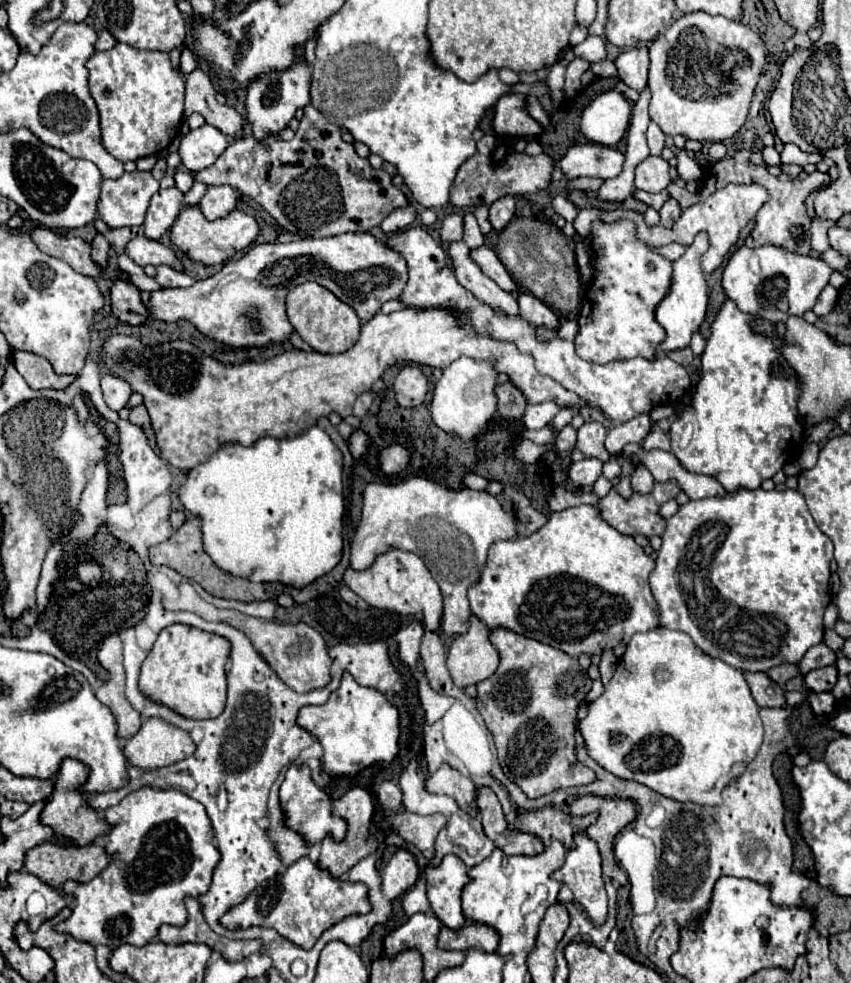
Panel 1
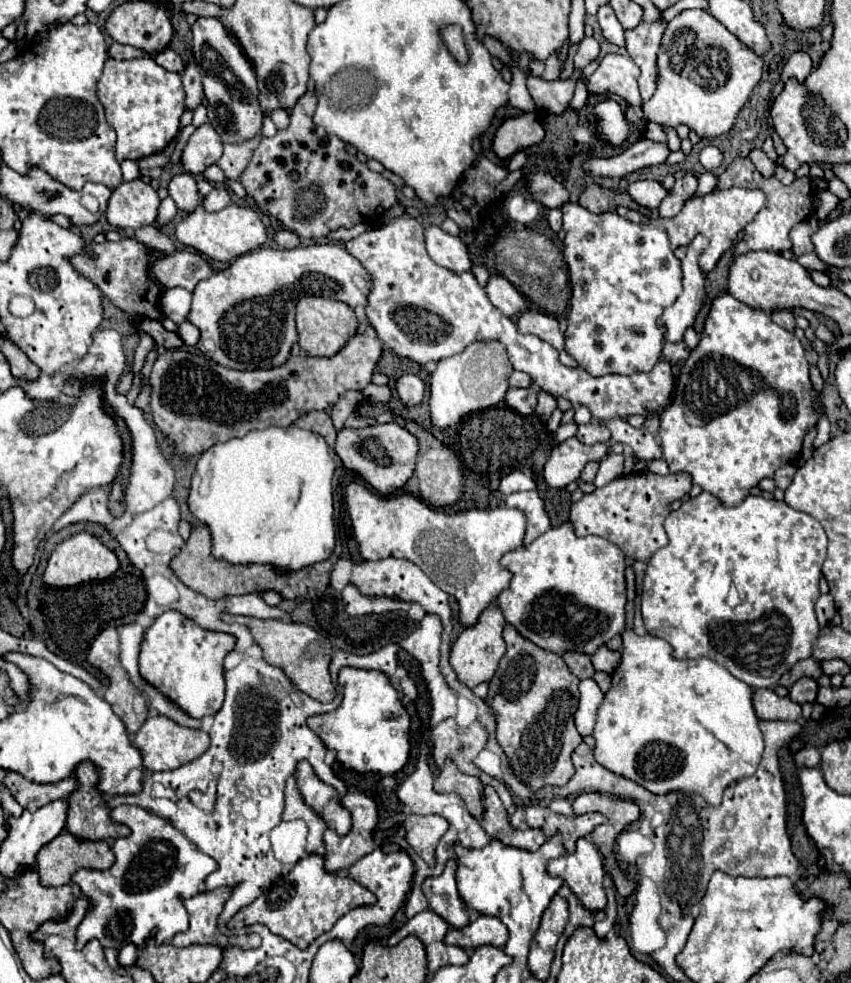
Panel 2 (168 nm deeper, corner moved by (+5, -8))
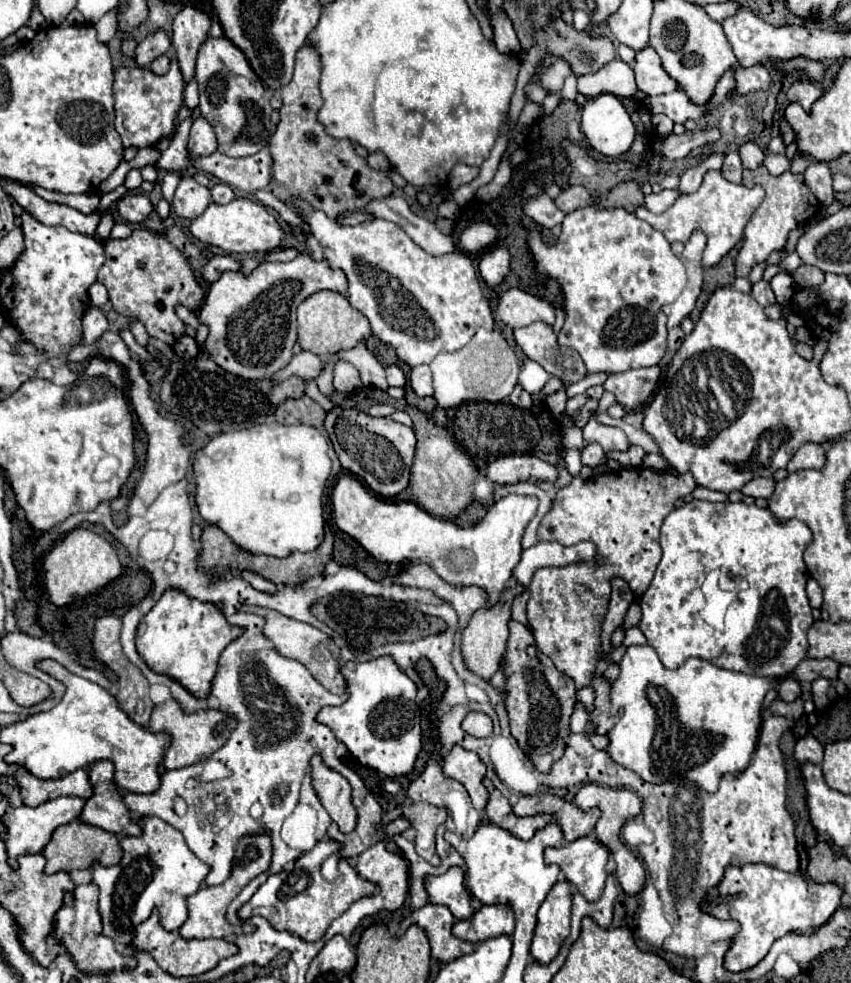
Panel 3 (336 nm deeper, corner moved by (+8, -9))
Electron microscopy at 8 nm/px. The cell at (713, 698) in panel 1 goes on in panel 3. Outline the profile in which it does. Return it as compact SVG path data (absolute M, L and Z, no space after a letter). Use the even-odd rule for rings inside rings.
M632 645L622 657L620 675L610 689L610 715L616 717L622 709L622 719L606 735L610 741L606 753L646 783L660 785L688 779L712 795L718 791L718 783L726 773L740 773L750 765L758 743L762 701L774 681L776 679L726 671L698 657L690 657L678 669L666 669L650 645ZM648 693L658 695L656 703L648 699Z

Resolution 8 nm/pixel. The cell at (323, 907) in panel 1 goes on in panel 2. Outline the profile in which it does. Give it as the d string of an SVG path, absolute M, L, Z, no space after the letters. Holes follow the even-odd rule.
M309 854L301 858L289 874L277 878L269 890L265 890L255 902L243 906L231 920L229 928L243 928L255 922L265 924L273 934L279 934L293 942L297 948L307 948L315 938L329 932L333 924L345 916L349 910L375 904L377 898L365 886L355 882L351 876L339 872L327 872L325 860L319 854Z

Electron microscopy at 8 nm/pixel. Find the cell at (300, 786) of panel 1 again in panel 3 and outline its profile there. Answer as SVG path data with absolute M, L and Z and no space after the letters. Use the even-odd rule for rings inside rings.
M312 757L310 767L312 767L310 773L312 787L320 803L324 805L332 821L340 827L340 831L350 833L356 827L356 809L352 805L352 795L350 795L352 789L348 781L342 775L334 773L332 769L326 769L320 757Z

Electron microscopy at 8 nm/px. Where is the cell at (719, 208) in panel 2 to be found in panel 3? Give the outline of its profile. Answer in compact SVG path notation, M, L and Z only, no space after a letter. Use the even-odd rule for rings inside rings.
M708 171L704 175L700 189L690 195L680 195L668 211L654 215L648 209L640 207L636 211L636 215L640 219L648 221L654 229L662 231L670 243L674 243L674 241L686 243L690 239L692 231L696 231L696 229L704 231L708 237L708 245L704 249L702 265L712 267L712 265L718 265L720 259L738 243L738 239L742 237L742 231L744 231L744 225L748 223L754 209L762 203L762 199L764 199L764 189L760 185L748 189L744 185L736 185L736 183L726 181L720 171Z

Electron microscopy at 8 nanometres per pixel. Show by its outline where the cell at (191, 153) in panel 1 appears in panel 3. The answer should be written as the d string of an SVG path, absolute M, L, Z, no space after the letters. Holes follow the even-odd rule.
M196 119L192 123L192 131L190 131L190 139L188 139L188 151L194 157L206 157L212 155L216 151L216 137L212 127L208 125L206 119Z

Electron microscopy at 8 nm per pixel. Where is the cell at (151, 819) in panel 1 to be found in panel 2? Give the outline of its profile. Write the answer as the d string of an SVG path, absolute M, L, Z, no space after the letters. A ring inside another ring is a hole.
M117 806L111 810L111 818L119 824L129 826L131 836L115 840L113 854L117 860L109 870L81 868L73 874L73 882L81 888L83 896L93 900L93 908L87 912L87 916L77 928L77 948L83 948L83 944L87 944L93 938L97 938L103 944L103 948L119 950L129 942L141 946L153 928L159 928L157 944L169 942L175 934L185 932L189 928L189 916L183 906L183 900L199 892L199 884L205 882L205 878L217 870L217 862L207 854L199 852L169 820L151 814L139 806Z

